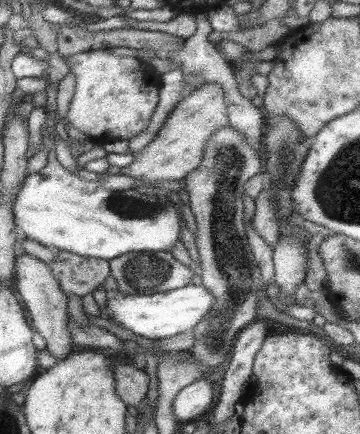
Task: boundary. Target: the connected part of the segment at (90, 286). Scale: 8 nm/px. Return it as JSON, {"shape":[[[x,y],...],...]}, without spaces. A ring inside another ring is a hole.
{"shape":[[[62,251],[51,267],[69,297],[71,294],[83,297],[93,293],[97,288],[112,285],[112,263],[106,259]]]}

